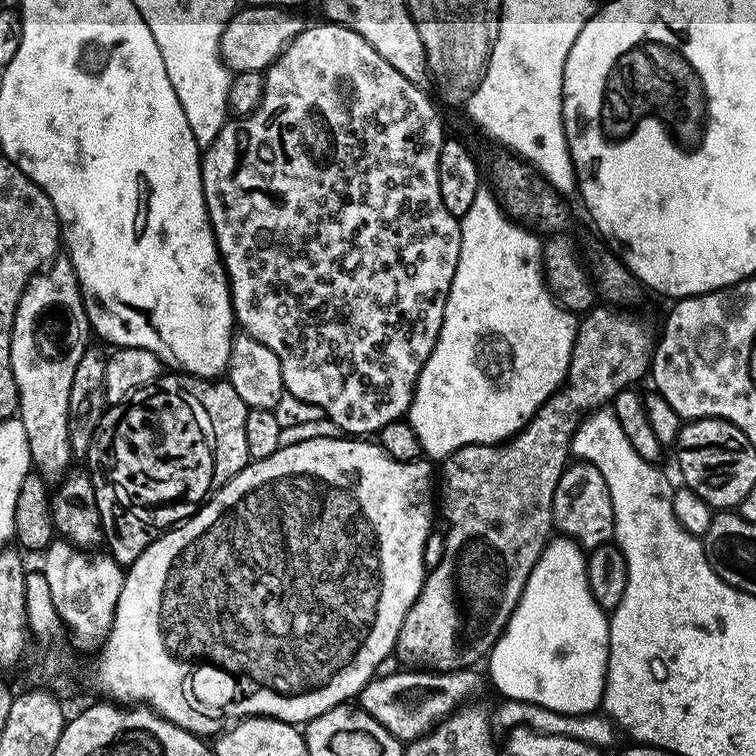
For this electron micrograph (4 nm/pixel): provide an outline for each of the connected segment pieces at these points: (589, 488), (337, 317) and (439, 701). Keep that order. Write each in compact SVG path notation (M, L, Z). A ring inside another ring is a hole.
M572 462L565 468L554 490L552 523L559 535L576 541L585 550L598 548L615 537L616 519L612 509L610 490L606 486L606 478L602 478L602 474L594 465Z
M319 23L313 28L312 25L305 27L304 31L299 32L290 42L290 46L286 46L282 55L268 67L267 72L264 73L264 93L258 110L254 110L254 114L249 116L232 118L224 123L218 138L214 138L214 142L203 149L200 173L204 183L204 201L208 207L208 221L212 223L212 233L216 236L220 259L223 260L224 269L228 275L235 323L239 327L240 324L244 327L241 328L243 335L262 342L262 346L266 346L270 350L274 350L274 354L278 354L278 362L282 366L284 391L289 397L293 396L294 399L301 400L304 404L313 404L314 407L321 408L324 411L321 413L327 419L334 421L341 433L364 438L369 434L379 433L380 428L386 426L386 422L401 419L407 413L408 407L412 405L412 396L416 393L416 383L420 377L422 366L426 362L426 358L430 358L430 354L438 342L438 334L442 330L442 318L446 310L446 298L450 294L450 286L454 282L454 270L458 270L460 222L457 217L450 214L450 210L446 210L446 202L442 202L442 190L438 186L438 154L444 145L446 133L444 133L444 124L440 121L440 116L436 113L431 98L424 93L425 89L419 84L402 78L402 74L398 74L398 70L394 70L394 66L390 66L390 62L386 62L386 58L382 58L382 54L378 54L378 50L374 50L374 46L370 46L370 42L366 42L366 38L362 38L362 34L354 34L354 30L345 28L343 24Z
M460 669L458 671L433 672L431 670L400 670L392 674L383 673L373 677L364 687L358 697L358 706L390 734L394 734L396 740L411 742L423 736L432 727L435 727L441 720L450 713L456 711L464 703L467 703L480 684L477 669Z

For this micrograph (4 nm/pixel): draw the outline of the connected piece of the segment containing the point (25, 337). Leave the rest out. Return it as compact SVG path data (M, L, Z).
M60 254L47 267L41 268L36 275L30 277L26 290L22 294L22 298L18 302L18 310L14 314L14 326L12 327L12 337L10 338L10 366L14 370L14 382L18 390L18 419L22 422L23 428L26 430L26 442L30 446L30 458L32 459L32 468L35 475L44 479L44 483L49 486L59 485L60 481L68 474L73 467L74 457L72 447L70 446L70 430L68 429L68 411L70 410L70 382L74 382L74 369L78 367L78 361L82 359L82 354L90 347L90 329L88 326L88 315L84 309L84 299L80 296L80 283L76 277L76 271L71 260L67 255Z

